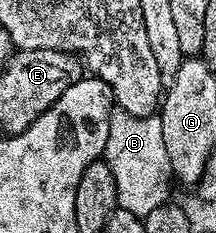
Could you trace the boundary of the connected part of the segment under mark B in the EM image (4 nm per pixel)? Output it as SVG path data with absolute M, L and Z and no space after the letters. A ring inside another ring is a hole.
M128 109L114 110L109 119L103 161L111 169L111 177L115 177L117 206L127 209L127 213L144 217L151 209L159 209L159 205L170 202L171 172L167 145L163 145L160 114L133 115Z

